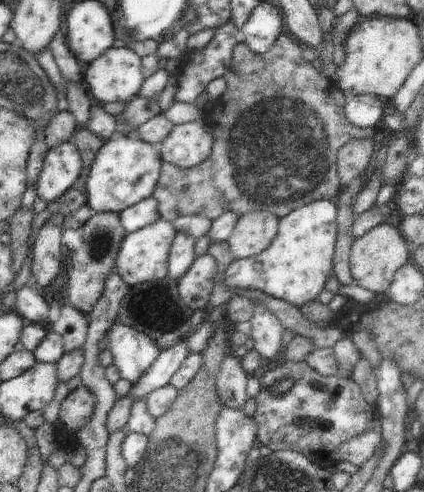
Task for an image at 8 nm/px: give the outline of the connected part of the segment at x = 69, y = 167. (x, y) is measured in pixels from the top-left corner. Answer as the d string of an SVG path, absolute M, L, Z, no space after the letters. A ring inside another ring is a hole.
M72 141L49 149L35 185L38 198L48 204L56 202L76 182L82 164L80 151Z

